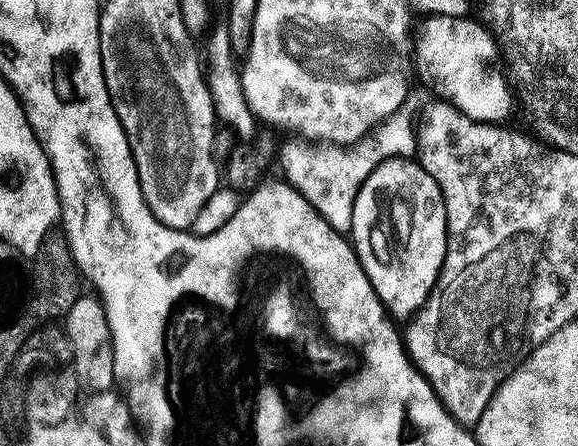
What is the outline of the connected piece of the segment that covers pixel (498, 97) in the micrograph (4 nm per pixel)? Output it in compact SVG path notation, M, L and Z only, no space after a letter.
M435 18L426 24L426 34L421 35L418 46L418 64L420 72L430 79L434 92L442 100L447 100L453 111L461 112L467 119L475 124L489 126L489 124L502 124L514 112L516 108L516 92L508 79L507 73L498 69L500 64L500 45L494 39L494 33L486 27L485 23L465 19Z

